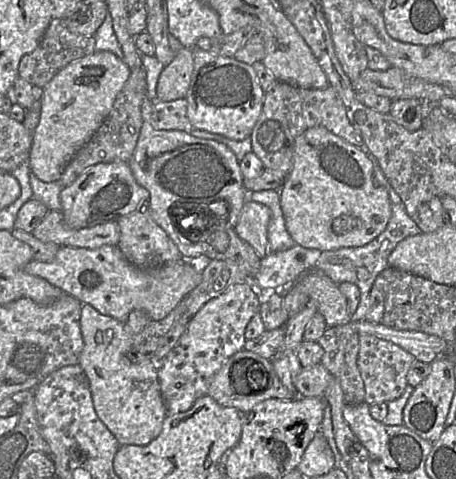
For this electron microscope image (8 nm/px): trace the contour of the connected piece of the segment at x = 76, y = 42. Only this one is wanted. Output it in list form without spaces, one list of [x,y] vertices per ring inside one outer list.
[[[54,18],[45,30],[37,48],[23,56],[20,60],[18,77],[27,81],[32,86],[44,88],[64,67],[95,51],[95,39],[93,37],[74,34],[69,30],[65,19]]]

